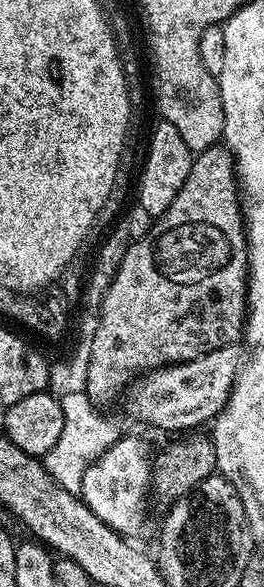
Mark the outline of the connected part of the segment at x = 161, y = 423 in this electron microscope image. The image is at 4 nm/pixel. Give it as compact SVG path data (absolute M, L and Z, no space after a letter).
M237 344L224 346L190 362L179 362L144 375L139 382L141 395L135 398L135 405L149 413L151 427L161 430L185 430L207 418L214 419L224 410L242 369L239 347Z

